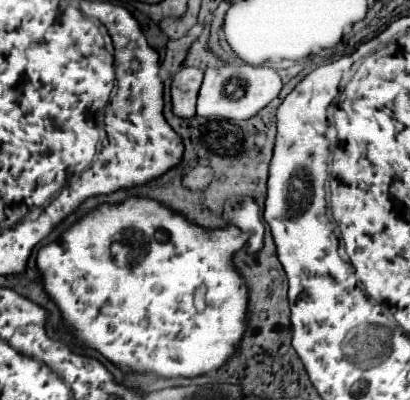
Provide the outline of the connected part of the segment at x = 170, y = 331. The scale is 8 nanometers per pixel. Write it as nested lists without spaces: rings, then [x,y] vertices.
[[[131,197],[125,199],[119,205],[101,205],[97,211],[85,215],[81,221],[77,221],[71,229],[67,229],[61,239],[55,243],[49,243],[39,249],[37,253],[37,267],[43,277],[45,291],[55,299],[55,303],[61,309],[63,315],[63,325],[75,333],[77,341],[83,341],[87,347],[97,349],[101,355],[105,355],[111,363],[121,367],[123,371],[153,371],[159,377],[195,377],[201,373],[209,373],[213,369],[219,369],[231,355],[233,355],[233,341],[237,337],[243,337],[245,333],[245,311],[247,311],[247,287],[243,277],[237,273],[233,267],[233,253],[239,251],[247,241],[247,235],[241,233],[237,227],[227,227],[227,229],[215,229],[215,231],[203,231],[201,227],[193,227],[183,215],[171,211],[169,207],[161,205],[155,199],[141,199],[141,197]]]

